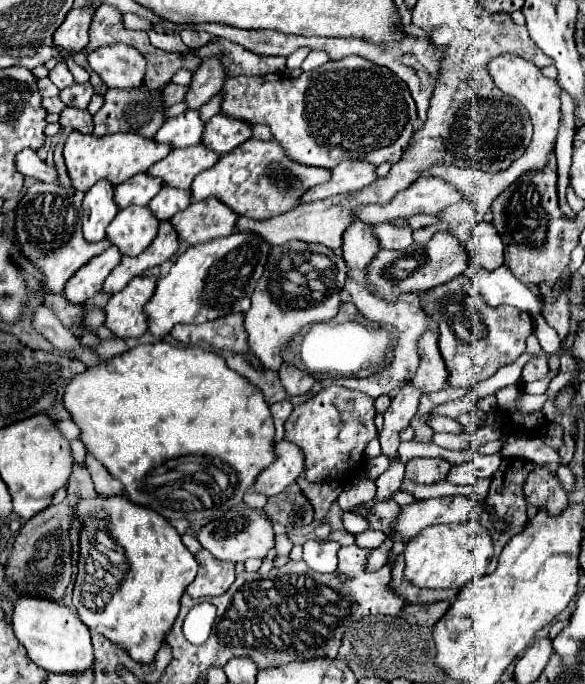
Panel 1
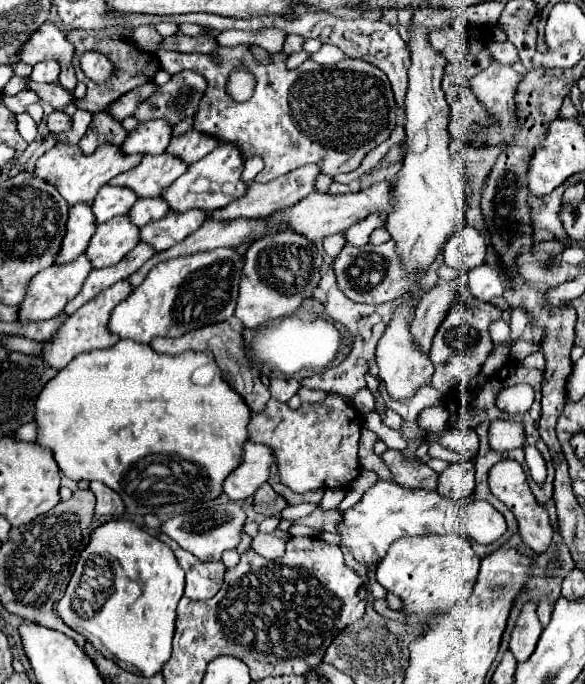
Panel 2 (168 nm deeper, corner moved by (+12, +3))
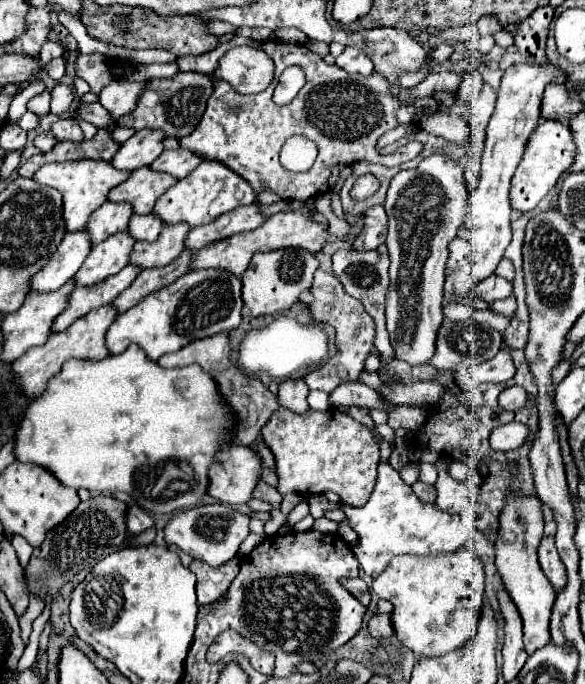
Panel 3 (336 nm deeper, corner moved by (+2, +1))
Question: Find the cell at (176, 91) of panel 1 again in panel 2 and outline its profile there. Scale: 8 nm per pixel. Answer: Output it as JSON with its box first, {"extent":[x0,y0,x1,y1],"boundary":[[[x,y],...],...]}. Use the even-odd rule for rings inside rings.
{"extent":[108,82,158,120],"boundary":[[[148,82],[148,84],[144,84],[144,86],[140,86],[140,88],[134,88],[132,92],[128,92],[128,94],[124,94],[120,100],[116,100],[114,104],[110,104],[108,106],[108,112],[116,118],[116,120],[124,120],[126,116],[132,116],[134,112],[136,112],[136,108],[144,102],[144,100],[148,100],[148,96],[150,94],[154,94],[158,90],[158,84],[156,82]]]}

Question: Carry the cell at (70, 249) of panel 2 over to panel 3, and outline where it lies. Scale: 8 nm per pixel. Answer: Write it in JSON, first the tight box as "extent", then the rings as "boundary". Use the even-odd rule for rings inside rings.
{"extent":[28,230,90,294],"boundary":[[[84,230],[66,234],[58,250],[52,254],[50,262],[30,278],[28,294],[32,292],[54,292],[64,286],[82,266],[90,252],[90,238]]]}

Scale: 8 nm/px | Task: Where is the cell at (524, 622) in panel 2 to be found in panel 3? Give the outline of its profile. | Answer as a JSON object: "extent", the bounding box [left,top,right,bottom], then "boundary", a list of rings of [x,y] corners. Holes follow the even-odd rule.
{"extent":[494,490,554,654],"boundary":[[[510,490],[506,494],[506,506],[500,512],[500,528],[498,536],[494,542],[496,548],[496,568],[504,580],[504,586],[516,604],[522,620],[524,620],[524,646],[526,654],[534,654],[538,648],[546,646],[550,642],[550,614],[552,614],[552,604],[554,604],[554,590],[546,576],[540,570],[538,558],[536,558],[536,548],[542,540],[542,530],[544,530],[544,520],[542,520],[542,502],[538,496],[522,496],[516,490]]]}

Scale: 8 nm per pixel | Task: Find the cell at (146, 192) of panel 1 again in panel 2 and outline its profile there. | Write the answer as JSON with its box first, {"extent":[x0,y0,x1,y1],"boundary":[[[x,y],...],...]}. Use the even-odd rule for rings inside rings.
{"extent":[92,184,138,224],"boundary":[[[110,184],[102,186],[98,196],[92,202],[96,222],[102,224],[114,216],[126,214],[132,208],[132,204],[136,202],[136,198],[138,196],[132,194],[130,188],[120,188],[120,186],[110,186]]]}

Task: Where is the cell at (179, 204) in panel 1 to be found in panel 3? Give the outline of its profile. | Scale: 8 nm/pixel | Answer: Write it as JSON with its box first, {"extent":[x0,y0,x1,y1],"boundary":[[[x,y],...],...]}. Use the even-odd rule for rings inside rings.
{"extent":[128,214,164,242],"boundary":[[[146,214],[146,216],[132,216],[130,224],[128,224],[128,234],[134,240],[142,240],[142,242],[154,242],[160,234],[160,230],[164,228],[162,220],[156,218],[154,214]]]}

